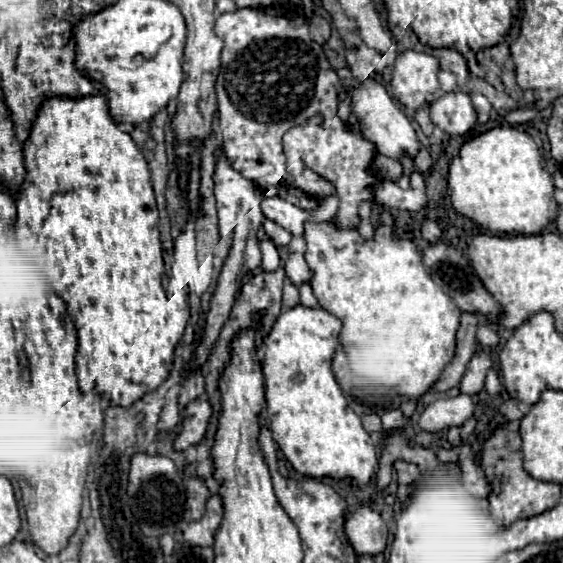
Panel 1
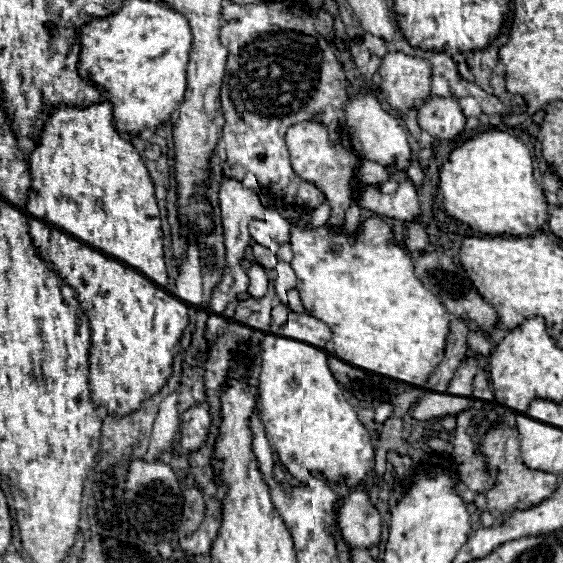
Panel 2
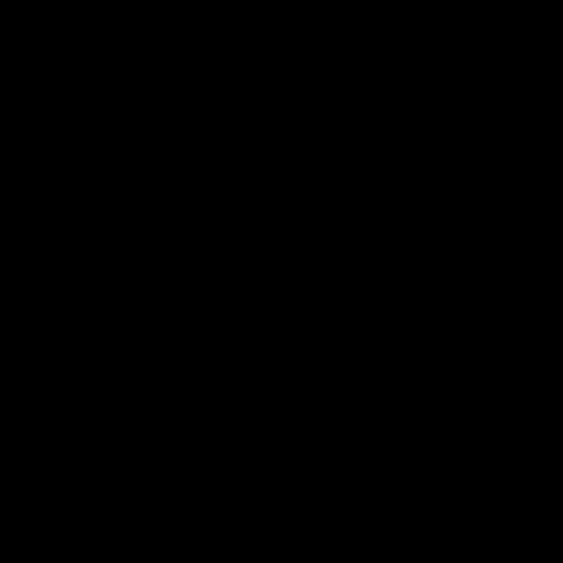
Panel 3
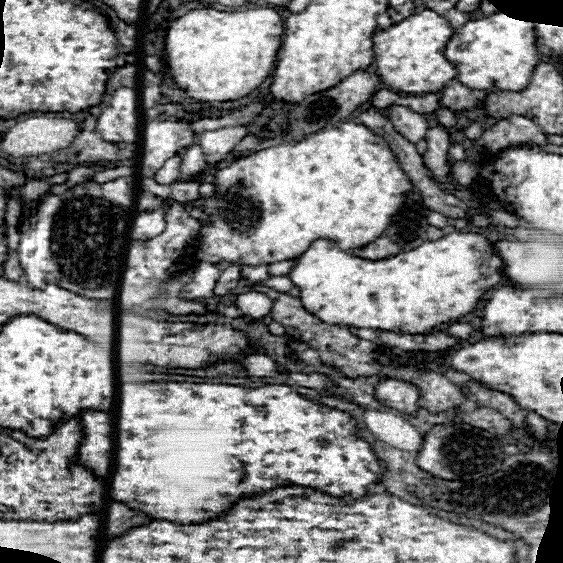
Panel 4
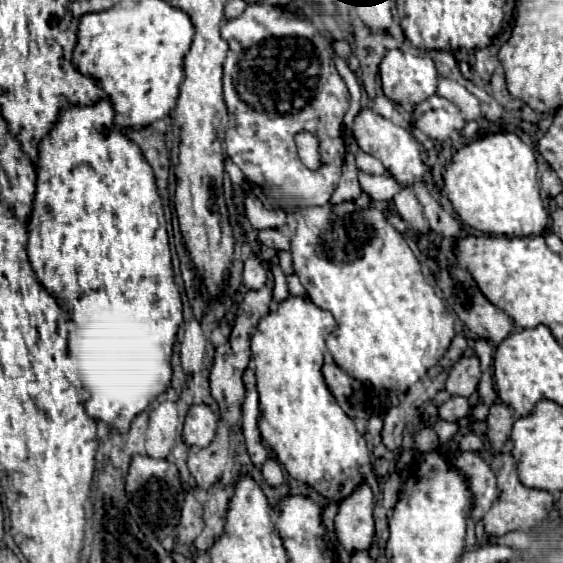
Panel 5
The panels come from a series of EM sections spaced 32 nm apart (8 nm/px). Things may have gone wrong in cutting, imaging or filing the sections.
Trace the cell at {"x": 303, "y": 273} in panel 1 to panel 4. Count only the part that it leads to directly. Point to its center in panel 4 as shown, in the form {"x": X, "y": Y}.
{"x": 257, "y": 273}

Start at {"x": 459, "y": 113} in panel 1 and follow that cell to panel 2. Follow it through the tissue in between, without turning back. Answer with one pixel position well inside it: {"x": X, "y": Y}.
{"x": 443, "y": 118}

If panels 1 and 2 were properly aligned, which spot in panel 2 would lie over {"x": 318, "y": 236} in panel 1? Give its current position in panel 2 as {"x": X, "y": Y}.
{"x": 306, "y": 246}

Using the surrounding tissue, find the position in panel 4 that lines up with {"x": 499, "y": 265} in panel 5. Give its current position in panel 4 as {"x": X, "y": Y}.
{"x": 305, "y": 65}

